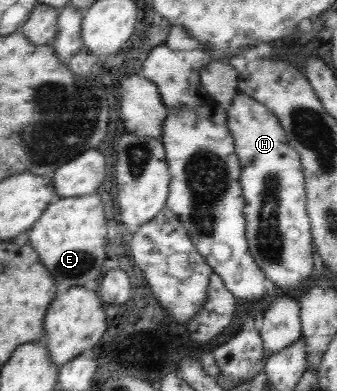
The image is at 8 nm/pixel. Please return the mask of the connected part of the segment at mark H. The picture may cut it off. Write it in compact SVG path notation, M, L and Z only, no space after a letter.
M238 94L231 100L226 113L228 129L233 137L235 151L241 164L240 184L245 203L247 203L243 207L243 213L249 252L255 263L259 264L259 268L265 273L265 277L269 278L277 289L287 292L297 289L299 285L305 287L312 279L314 241L307 215L305 175L301 166L301 156L289 144L277 116L259 100Z

